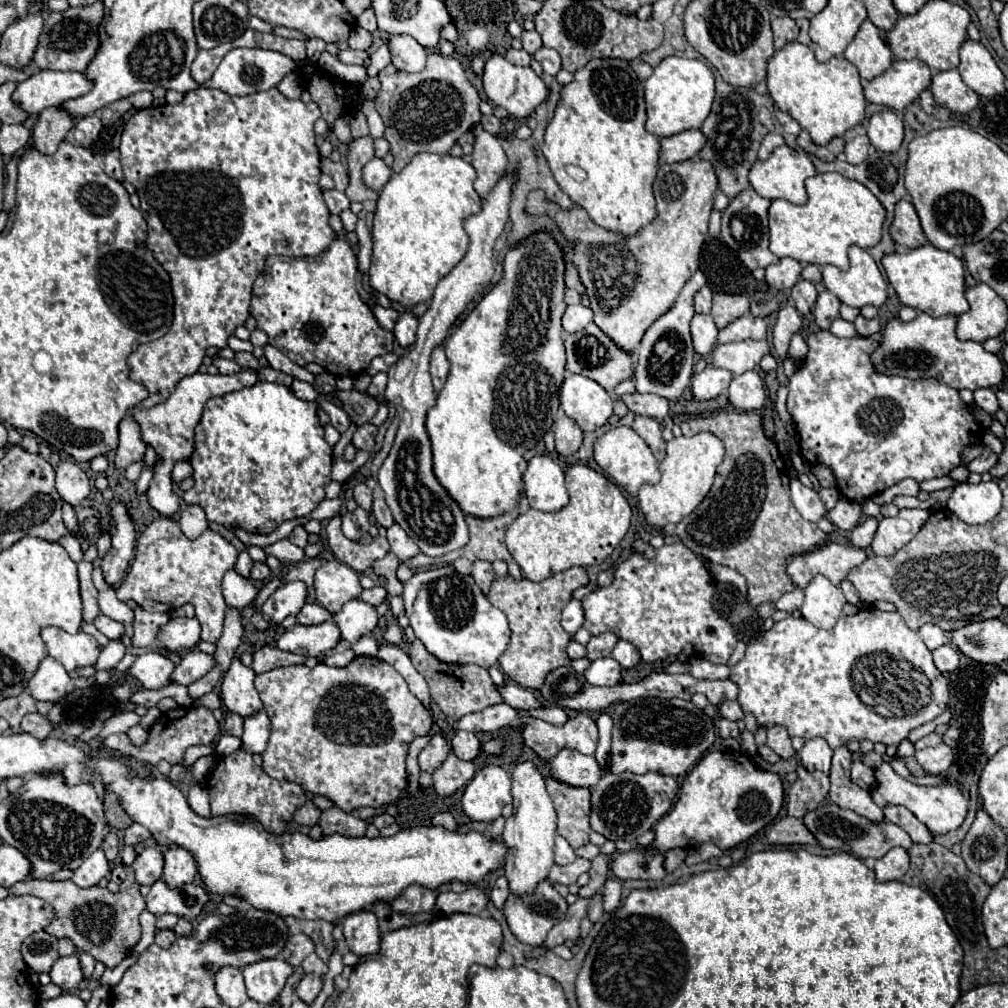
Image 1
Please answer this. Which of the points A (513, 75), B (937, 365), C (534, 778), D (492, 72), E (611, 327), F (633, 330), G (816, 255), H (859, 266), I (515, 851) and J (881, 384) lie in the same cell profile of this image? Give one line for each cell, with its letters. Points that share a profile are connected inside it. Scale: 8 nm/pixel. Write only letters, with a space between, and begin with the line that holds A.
A D
B
C I
E F
G
H
J

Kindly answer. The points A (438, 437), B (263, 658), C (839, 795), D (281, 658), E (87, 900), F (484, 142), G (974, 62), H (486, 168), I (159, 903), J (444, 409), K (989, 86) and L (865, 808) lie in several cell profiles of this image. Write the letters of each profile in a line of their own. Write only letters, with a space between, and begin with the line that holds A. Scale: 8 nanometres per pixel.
A J
B D
C L
E
F H
G K
I

